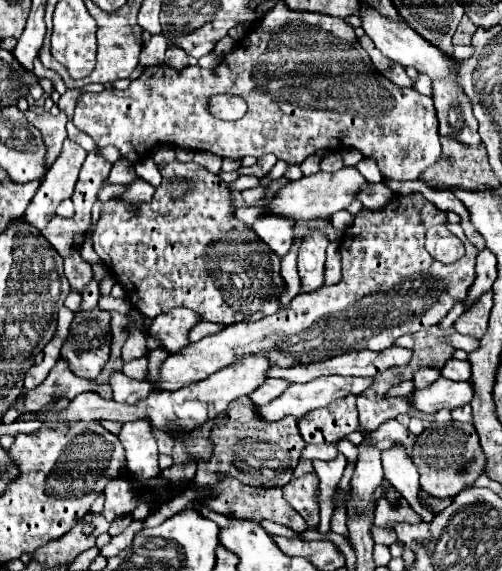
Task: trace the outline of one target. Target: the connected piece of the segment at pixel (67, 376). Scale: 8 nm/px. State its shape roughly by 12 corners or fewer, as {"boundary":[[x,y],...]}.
{"boundary":[[60,358],[48,378],[24,396],[24,412],[63,410],[74,396],[110,386],[75,376]]}

